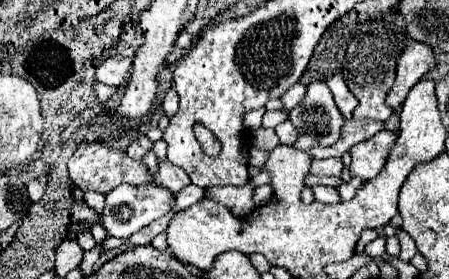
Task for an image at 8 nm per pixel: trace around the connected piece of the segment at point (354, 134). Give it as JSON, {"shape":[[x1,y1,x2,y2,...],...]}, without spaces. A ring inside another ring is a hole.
{"shape":[[367,118,347,120,347,126,343,126,343,138,339,138,339,142,335,142,335,146,323,148,323,150,309,150,309,154,311,154,311,158,341,158,351,146,371,138,373,134,377,134,383,128,385,128,383,122,371,122]]}

